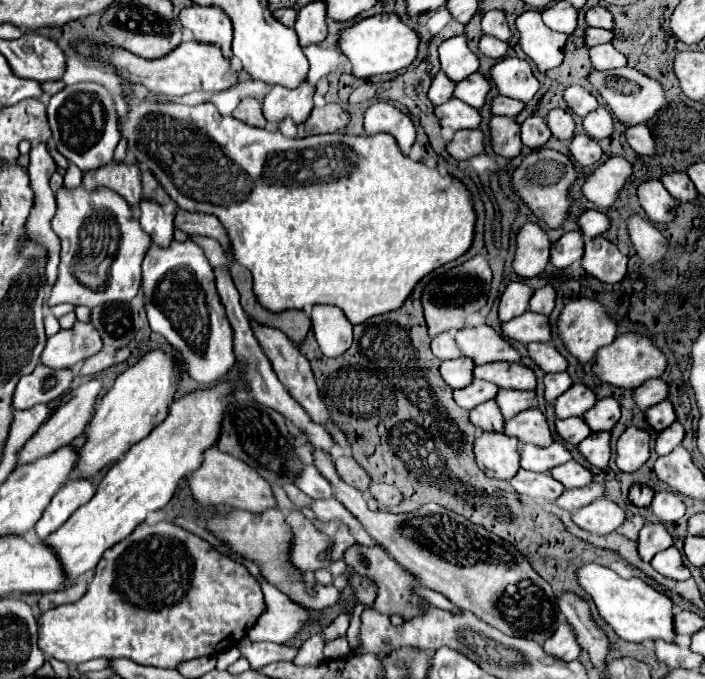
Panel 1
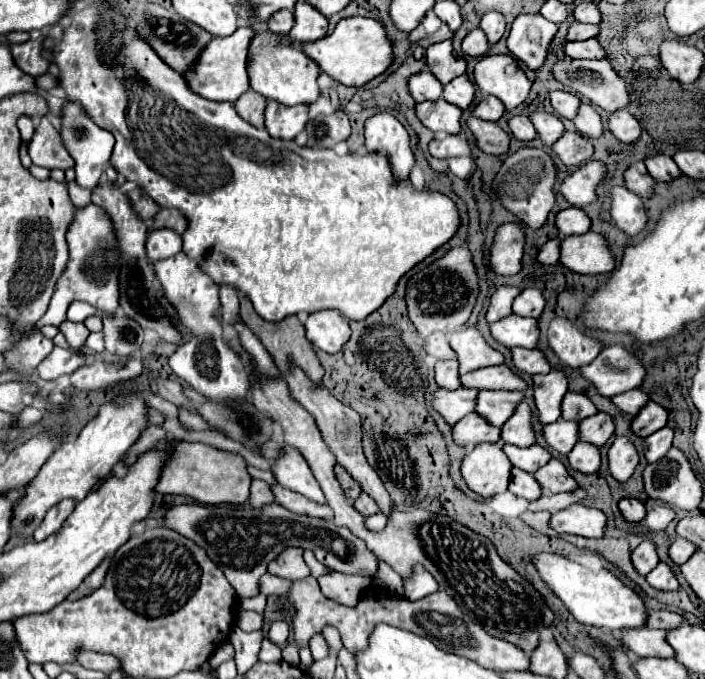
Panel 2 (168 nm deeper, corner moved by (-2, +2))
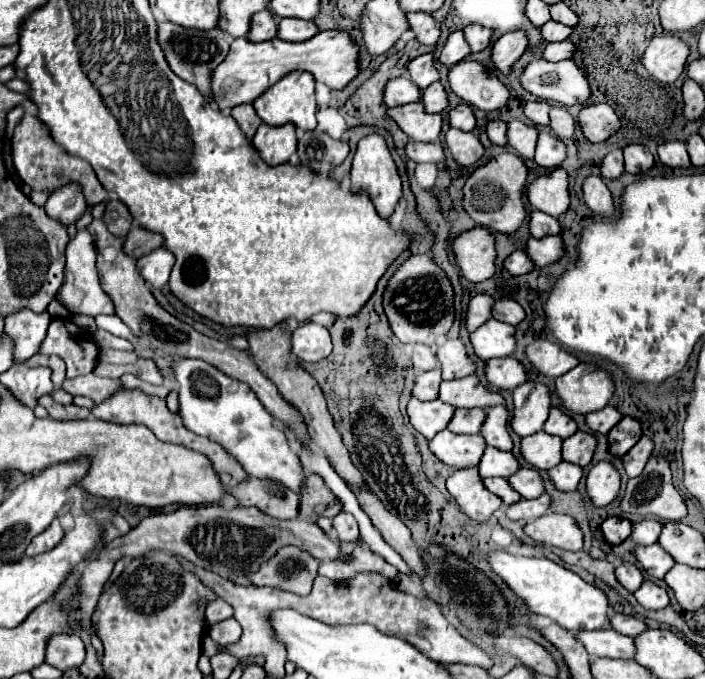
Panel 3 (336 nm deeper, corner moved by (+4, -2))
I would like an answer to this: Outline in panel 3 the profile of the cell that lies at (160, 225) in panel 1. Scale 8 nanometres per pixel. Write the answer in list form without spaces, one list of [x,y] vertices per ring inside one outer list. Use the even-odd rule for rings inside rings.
[[[158,248],[158,250],[142,256],[136,264],[140,276],[152,288],[164,288],[164,284],[168,282],[172,266],[174,266],[174,258],[172,258],[172,252],[168,252],[166,248]]]

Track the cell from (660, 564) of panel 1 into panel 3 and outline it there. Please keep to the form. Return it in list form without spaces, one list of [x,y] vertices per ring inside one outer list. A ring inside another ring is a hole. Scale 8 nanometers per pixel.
[[[644,582],[636,592],[634,592],[638,604],[646,610],[662,610],[668,606],[668,594],[662,586],[654,582]]]

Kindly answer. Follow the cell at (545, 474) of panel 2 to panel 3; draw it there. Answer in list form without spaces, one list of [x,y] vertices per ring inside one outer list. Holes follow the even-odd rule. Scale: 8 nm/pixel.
[[[520,468],[516,474],[508,478],[508,484],[526,500],[536,498],[544,492],[544,482],[534,468]]]

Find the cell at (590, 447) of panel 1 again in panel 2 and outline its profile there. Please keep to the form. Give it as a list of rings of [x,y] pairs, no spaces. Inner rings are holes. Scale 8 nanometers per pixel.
[[[580,440],[574,446],[574,450],[568,454],[568,460],[570,460],[570,466],[574,470],[592,474],[592,472],[598,472],[598,468],[600,468],[600,450],[590,446],[590,444],[584,444]]]

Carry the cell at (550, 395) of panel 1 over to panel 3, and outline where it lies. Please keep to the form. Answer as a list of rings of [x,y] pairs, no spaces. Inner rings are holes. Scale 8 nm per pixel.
[[[524,382],[512,392],[514,408],[510,426],[518,436],[536,434],[542,430],[550,412],[550,392],[540,382]]]

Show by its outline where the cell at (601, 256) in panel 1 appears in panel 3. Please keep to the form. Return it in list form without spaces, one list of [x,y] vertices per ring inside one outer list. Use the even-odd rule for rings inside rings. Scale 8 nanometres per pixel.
[[[546,236],[546,238],[540,238],[540,240],[528,238],[528,242],[524,244],[524,252],[534,262],[534,266],[542,268],[542,266],[552,264],[558,258],[562,258],[562,254],[564,254],[562,238],[560,236]]]

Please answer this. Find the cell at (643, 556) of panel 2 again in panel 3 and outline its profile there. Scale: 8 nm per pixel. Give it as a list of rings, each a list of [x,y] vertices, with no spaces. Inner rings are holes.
[[[622,564],[616,568],[616,580],[628,590],[628,592],[636,592],[642,584],[642,572],[638,566],[634,564]]]

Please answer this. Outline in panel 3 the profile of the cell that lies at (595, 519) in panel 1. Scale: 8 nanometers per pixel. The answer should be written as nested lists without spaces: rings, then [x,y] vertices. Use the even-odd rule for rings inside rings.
[[[544,514],[524,526],[524,534],[528,534],[532,540],[564,548],[570,552],[582,550],[582,532],[574,518],[566,514]]]

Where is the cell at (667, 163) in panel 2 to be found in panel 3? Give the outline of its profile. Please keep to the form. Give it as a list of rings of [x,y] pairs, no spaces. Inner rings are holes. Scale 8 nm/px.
[[[630,144],[624,148],[624,168],[630,174],[644,174],[654,166],[654,158],[646,146]]]

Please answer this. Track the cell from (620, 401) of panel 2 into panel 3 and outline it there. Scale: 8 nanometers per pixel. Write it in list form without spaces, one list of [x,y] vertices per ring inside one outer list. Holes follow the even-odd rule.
[[[604,406],[602,410],[586,414],[586,424],[594,434],[608,434],[610,428],[620,420],[622,420],[620,412],[612,406]]]

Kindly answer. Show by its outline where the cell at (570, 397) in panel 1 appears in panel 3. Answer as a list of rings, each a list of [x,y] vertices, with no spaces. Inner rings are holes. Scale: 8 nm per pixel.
[[[552,408],[544,424],[544,432],[552,436],[560,436],[564,440],[576,432],[576,422],[568,414],[564,414],[560,408]]]

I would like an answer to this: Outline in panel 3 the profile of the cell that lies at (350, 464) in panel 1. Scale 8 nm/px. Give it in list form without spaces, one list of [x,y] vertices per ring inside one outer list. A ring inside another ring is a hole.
[[[310,474],[304,480],[304,496],[300,496],[300,518],[310,518],[316,522],[316,516],[334,518],[340,510],[340,502],[324,486],[324,480],[316,474]]]

